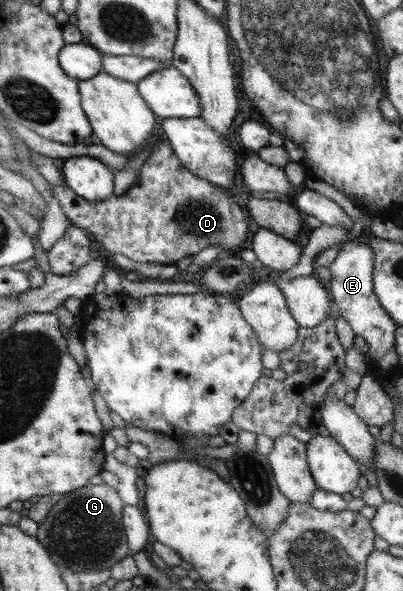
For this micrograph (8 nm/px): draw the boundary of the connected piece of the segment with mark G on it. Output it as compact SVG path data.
M88 483L61 496L39 523L36 538L61 569L67 567L76 573L111 569L115 563L132 554L123 528L124 506L125 503L112 486Z

